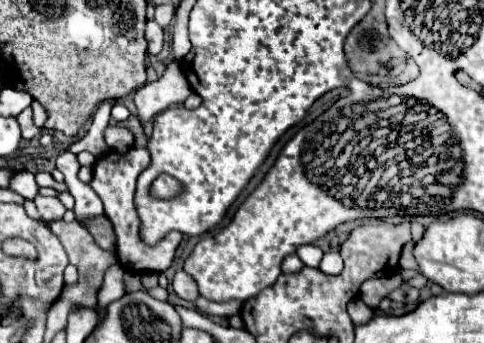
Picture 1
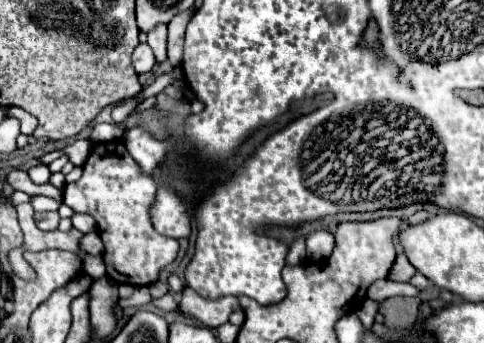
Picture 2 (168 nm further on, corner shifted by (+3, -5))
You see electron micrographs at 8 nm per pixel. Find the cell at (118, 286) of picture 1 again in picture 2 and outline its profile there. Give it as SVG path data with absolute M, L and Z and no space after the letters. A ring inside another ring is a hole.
M138 286L134 289L130 299L119 299L118 303L122 308L141 307L150 303L151 299L148 287Z

